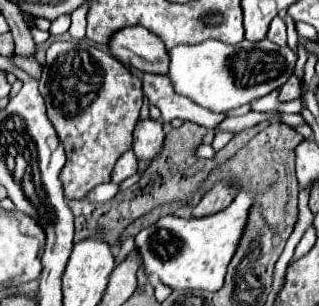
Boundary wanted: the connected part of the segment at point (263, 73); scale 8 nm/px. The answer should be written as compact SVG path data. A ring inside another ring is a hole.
M207 39L203 43L195 43L195 45L179 45L173 47L169 51L169 69L167 69L167 77L171 77L171 83L175 87L175 93L189 97L191 101L195 101L197 105L211 109L215 113L223 113L235 107L241 107L245 103L251 103L267 93L271 93L273 89L281 87L287 83L287 79L293 73L295 67L295 53L289 47L279 47L267 39L251 43L247 39L243 39L243 43L239 45L227 45L219 39Z

